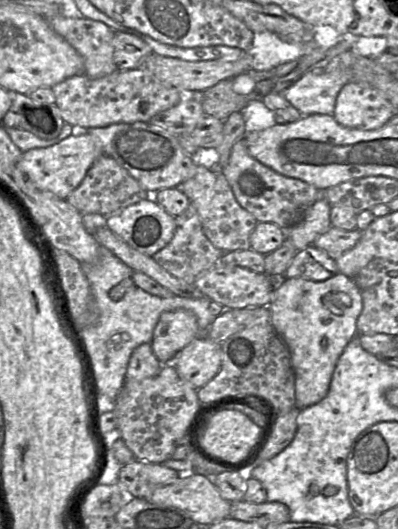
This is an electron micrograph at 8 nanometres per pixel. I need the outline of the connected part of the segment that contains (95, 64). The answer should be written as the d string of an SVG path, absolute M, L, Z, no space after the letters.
M54 16L46 20L80 54L85 75L96 79L117 70L113 60L115 31L110 27L83 17Z

